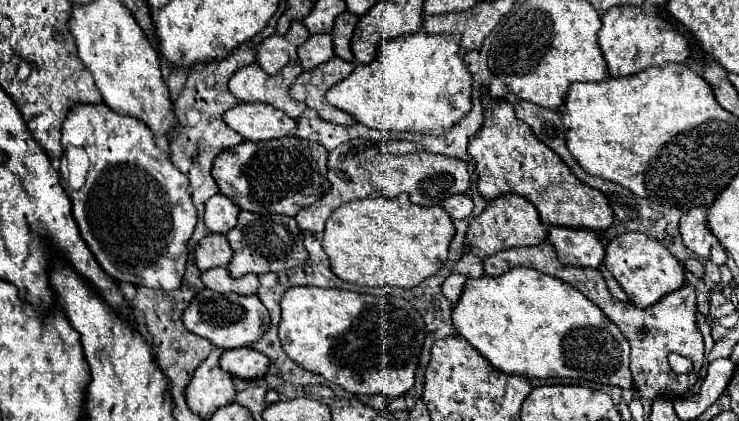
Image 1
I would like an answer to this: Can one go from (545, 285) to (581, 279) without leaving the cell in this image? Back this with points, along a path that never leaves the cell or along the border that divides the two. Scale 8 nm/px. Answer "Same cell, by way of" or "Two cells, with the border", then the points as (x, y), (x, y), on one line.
Two cells, with the border (535, 269), (538, 269), (541, 273), (561, 279), (565, 283), (569, 283), (571, 287), (575, 287), (585, 297), (589, 298)

